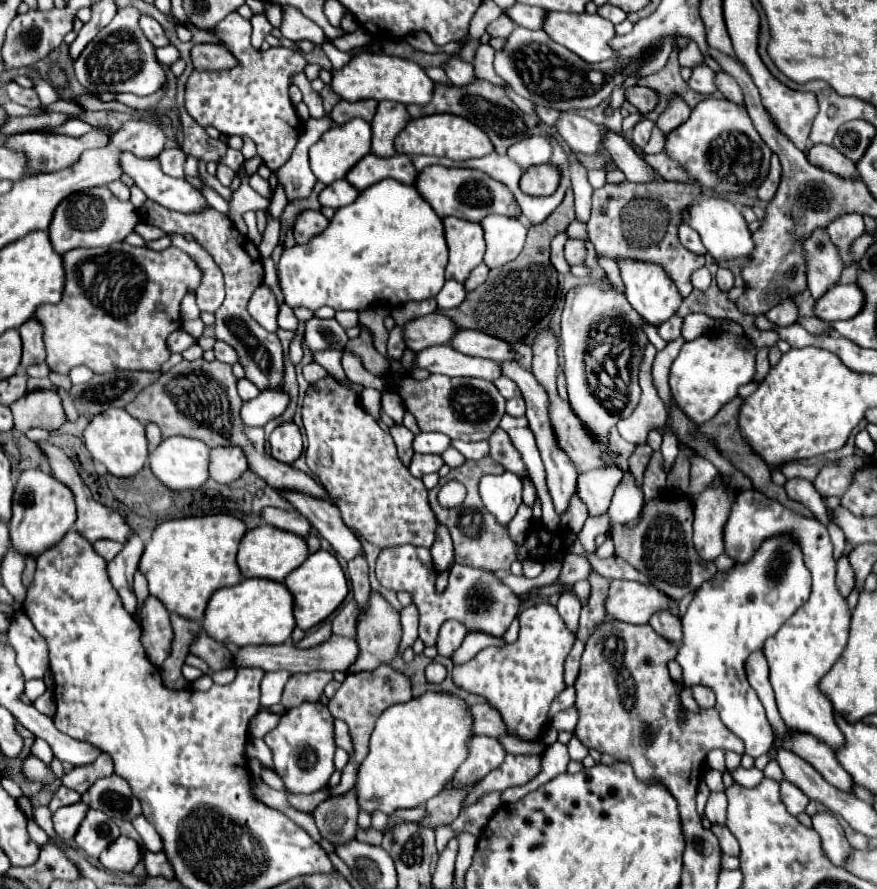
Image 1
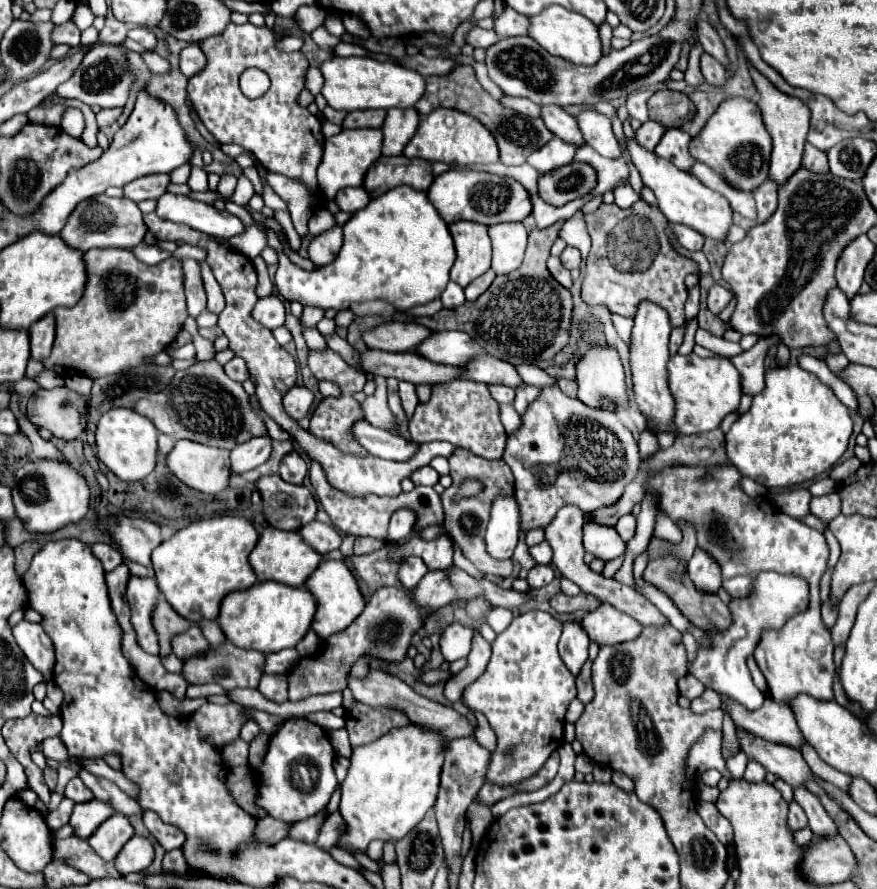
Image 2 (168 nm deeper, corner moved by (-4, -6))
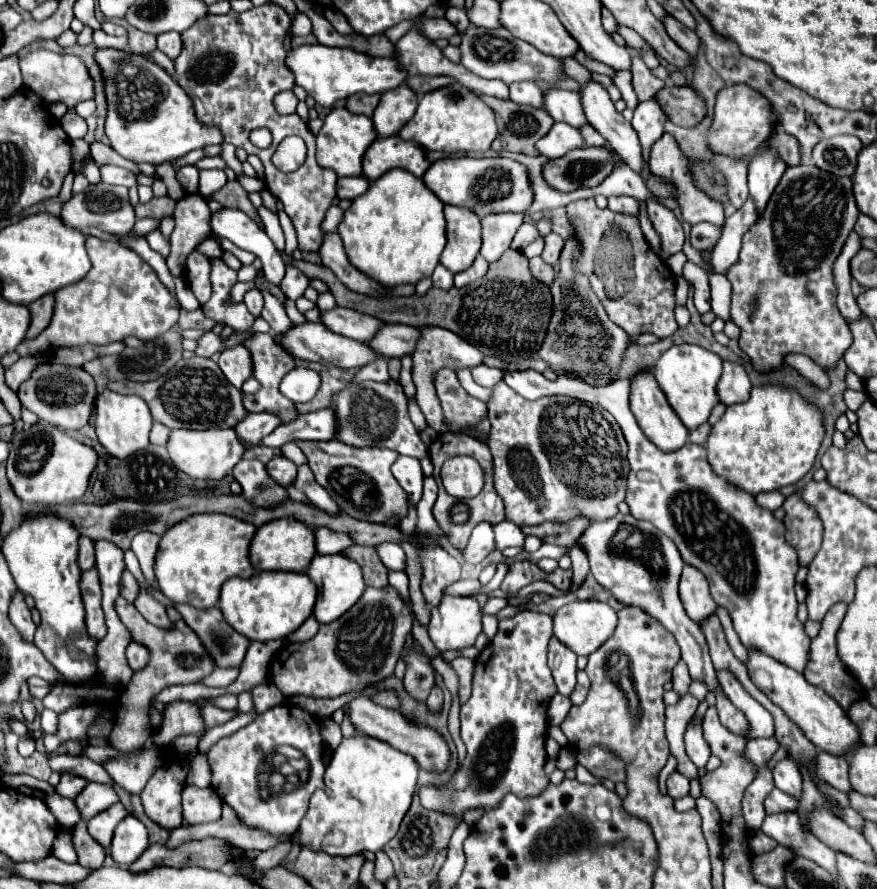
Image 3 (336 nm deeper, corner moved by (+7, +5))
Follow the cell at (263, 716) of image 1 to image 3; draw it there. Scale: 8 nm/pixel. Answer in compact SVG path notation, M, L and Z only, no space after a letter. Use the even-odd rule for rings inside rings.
M201 706L201 716L205 718L203 722L207 724L205 728L213 728L213 726L219 726L219 724L225 724L227 720L231 720L235 716L235 712L231 710L219 710L215 706Z

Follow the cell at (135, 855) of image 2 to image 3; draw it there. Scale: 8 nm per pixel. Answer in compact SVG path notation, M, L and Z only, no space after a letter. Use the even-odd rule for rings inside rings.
M127 816L115 828L115 836L111 842L111 856L115 862L129 866L143 854L147 846L149 846L147 828L135 816Z

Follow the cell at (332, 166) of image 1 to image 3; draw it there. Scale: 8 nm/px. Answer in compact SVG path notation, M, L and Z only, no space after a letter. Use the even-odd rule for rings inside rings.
M333 108L317 134L317 164L335 170L339 176L361 176L363 154L375 138L377 132L369 116L351 114L347 108Z

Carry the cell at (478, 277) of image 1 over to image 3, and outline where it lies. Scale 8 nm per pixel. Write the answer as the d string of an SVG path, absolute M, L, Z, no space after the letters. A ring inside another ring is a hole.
M477 256L477 258L475 258L475 262L473 262L467 270L463 270L463 272L455 274L455 286L457 286L457 288L463 288L465 284L471 284L471 282L479 280L481 276L485 276L485 274L487 274L487 268L489 268L487 260L485 260L483 256Z

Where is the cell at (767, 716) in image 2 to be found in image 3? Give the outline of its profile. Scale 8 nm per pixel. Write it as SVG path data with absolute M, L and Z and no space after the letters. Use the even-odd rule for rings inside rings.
M617 514L613 520L605 520L605 524L591 524L579 536L577 544L587 554L593 578L605 590L609 590L617 602L625 606L637 606L659 620L681 646L681 658L689 666L691 678L707 682L709 690L713 692L713 684L719 686L719 682L709 658L705 636L701 628L697 628L697 624L685 616L677 592L683 570L683 560L677 552L677 546L663 532L657 532L653 524L637 520L631 514Z

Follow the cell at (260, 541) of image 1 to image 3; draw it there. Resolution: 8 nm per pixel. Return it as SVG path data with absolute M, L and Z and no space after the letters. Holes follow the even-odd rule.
M281 518L281 520L273 520L269 524L263 524L257 530L257 534L251 542L251 548L249 548L249 558L251 558L251 564L257 568L257 572L261 572L261 570L305 572L315 554L317 554L317 548L315 548L313 530L295 518Z

